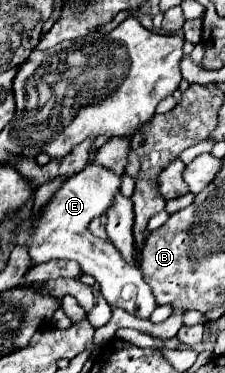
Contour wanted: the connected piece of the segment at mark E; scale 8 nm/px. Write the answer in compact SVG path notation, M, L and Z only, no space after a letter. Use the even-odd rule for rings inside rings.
M100 165L86 167L76 177L70 177L38 213L30 213L30 217L16 229L16 245L26 247L34 263L46 263L50 259L78 261L82 265L82 271L86 275L92 275L100 283L100 293L104 295L108 305L122 307L132 315L148 319L156 307L156 299L148 283L142 279L140 269L124 261L124 257L120 257L118 249L110 241L98 239L88 231L88 223L94 217L106 213L118 189L118 175Z

